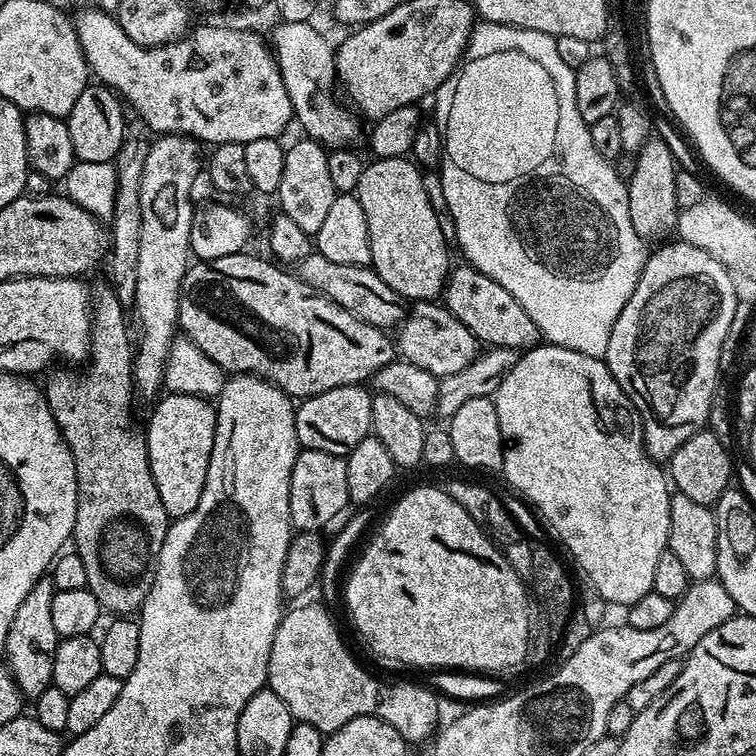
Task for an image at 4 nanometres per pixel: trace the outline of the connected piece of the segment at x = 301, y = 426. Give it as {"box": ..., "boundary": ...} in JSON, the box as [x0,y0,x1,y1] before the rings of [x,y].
{"box":[296,384,372,457],"boundary":[[[364,384],[338,386],[296,404],[296,429],[301,449],[322,450],[326,454],[347,457],[348,453],[372,431],[372,397]]]}

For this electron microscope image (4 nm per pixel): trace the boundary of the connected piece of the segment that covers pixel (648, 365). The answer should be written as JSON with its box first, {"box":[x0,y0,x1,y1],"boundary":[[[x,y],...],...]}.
{"box":[603,243,738,462],"boundary":[[[661,243],[657,247],[660,249],[645,259],[638,286],[634,294],[630,294],[630,302],[622,306],[622,314],[618,314],[618,322],[614,322],[610,330],[610,342],[603,357],[610,374],[614,374],[624,391],[627,403],[636,407],[644,423],[644,448],[657,462],[667,462],[686,438],[707,425],[712,399],[718,391],[716,379],[722,375],[722,342],[726,342],[726,330],[730,330],[730,322],[734,322],[738,303],[734,276],[725,264],[706,254],[706,250],[698,250],[698,246],[670,243]]]}

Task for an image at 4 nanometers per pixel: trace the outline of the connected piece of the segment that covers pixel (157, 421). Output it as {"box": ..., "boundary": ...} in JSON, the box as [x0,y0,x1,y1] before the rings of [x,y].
{"box":[146,392,216,520],"boundary":[[[177,392],[161,395],[155,404],[156,409],[146,427],[150,470],[154,474],[154,486],[158,486],[158,498],[162,498],[166,514],[172,520],[177,520],[190,514],[190,510],[198,506],[198,498],[202,498],[210,454],[214,452],[216,409],[211,399]]]}

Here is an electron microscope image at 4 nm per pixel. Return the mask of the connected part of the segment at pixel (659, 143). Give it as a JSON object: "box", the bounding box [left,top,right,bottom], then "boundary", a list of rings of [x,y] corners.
{"box":[627,136,679,242],"boundary":[[[659,136],[649,137],[634,160],[636,162],[627,183],[631,225],[646,242],[665,241],[675,231],[679,216],[675,184],[678,165],[670,148]]]}

